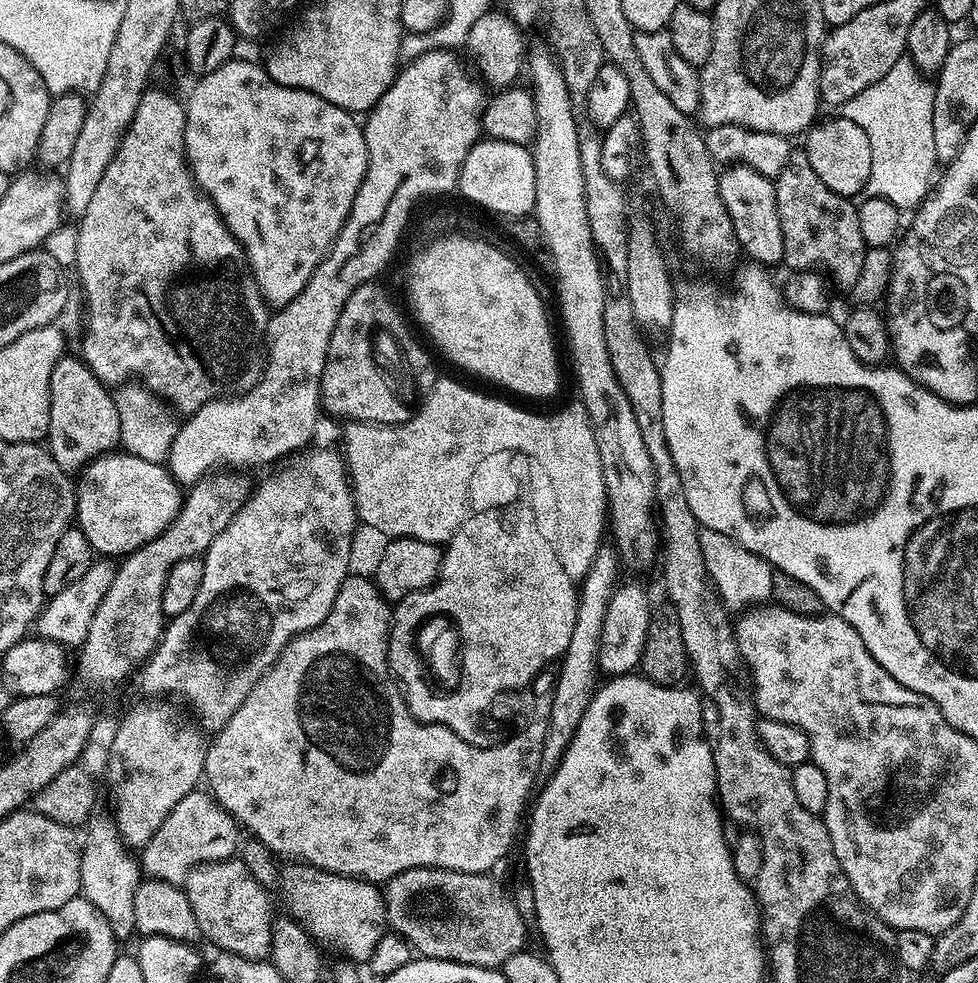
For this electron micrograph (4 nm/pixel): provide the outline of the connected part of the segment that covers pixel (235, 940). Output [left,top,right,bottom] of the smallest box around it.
[183,858,272,960]

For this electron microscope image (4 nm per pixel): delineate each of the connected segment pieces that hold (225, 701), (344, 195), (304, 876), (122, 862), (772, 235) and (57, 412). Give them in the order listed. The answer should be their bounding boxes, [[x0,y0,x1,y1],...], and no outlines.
[[140,448,358,730],[184,59,368,310],[282,864,389,962],[80,812,142,940],[719,164,784,266],[46,354,120,470]]

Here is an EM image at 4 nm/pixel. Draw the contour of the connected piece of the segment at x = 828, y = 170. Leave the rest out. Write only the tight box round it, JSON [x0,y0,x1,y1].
[802,116,871,198]

